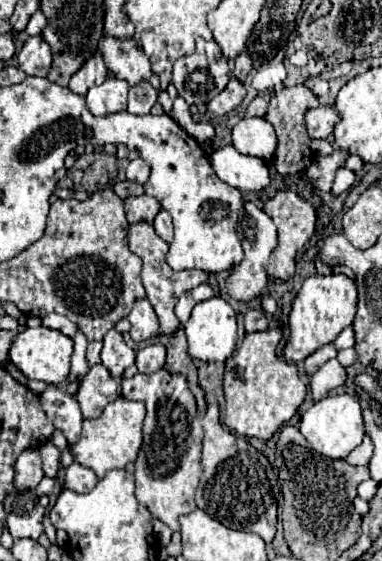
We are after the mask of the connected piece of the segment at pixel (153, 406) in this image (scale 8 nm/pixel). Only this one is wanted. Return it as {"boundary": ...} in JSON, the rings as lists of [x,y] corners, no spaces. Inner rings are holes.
{"boundary":[[[167,370],[135,374],[133,378],[123,380],[121,396],[125,396],[125,400],[143,400],[147,408],[143,422],[143,446],[135,460],[135,496],[155,518],[163,520],[171,530],[179,530],[179,516],[197,508],[193,494],[201,476],[203,428],[195,396],[181,374],[169,374]]]}

